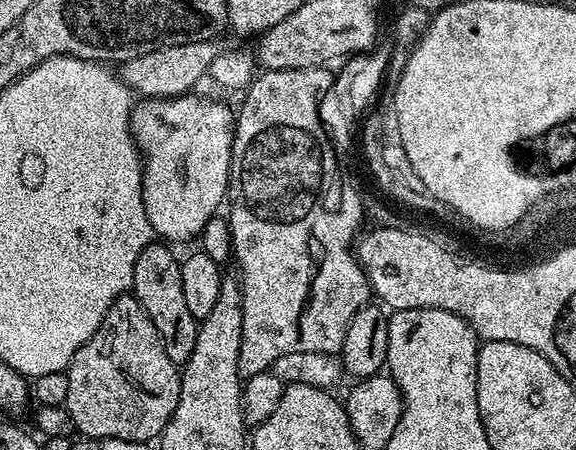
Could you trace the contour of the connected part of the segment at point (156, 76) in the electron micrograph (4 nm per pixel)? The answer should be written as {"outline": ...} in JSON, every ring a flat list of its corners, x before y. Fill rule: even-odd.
{"outline":[[224,38,209,41,187,42,185,45,159,47,155,51,143,54,138,59,131,59,120,64,119,78,138,96,146,98,175,98,188,94,195,85,210,72,210,67,227,44]]}

